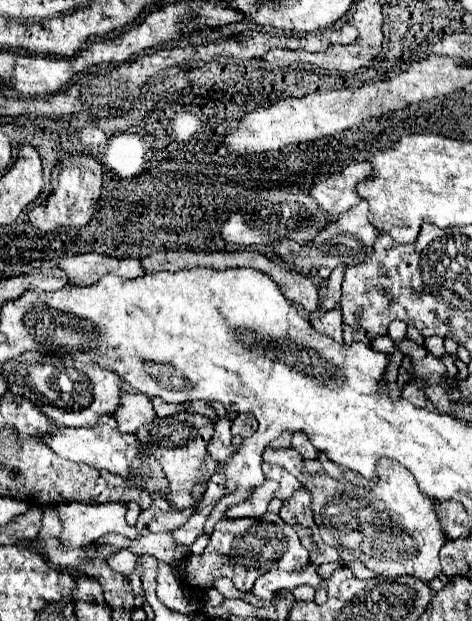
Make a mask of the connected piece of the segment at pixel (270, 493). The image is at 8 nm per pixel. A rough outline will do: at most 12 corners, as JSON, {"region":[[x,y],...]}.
{"region":[[267,480],[247,502],[231,506],[227,518],[259,518],[275,498],[279,482]]}

